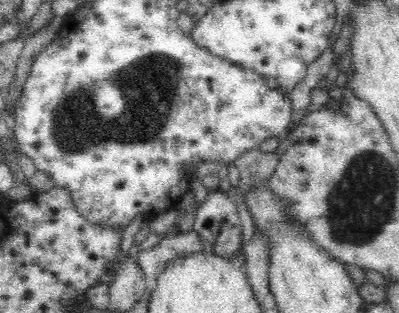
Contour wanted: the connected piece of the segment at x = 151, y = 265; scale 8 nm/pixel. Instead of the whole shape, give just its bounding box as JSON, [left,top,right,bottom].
[136,230,209,291]

